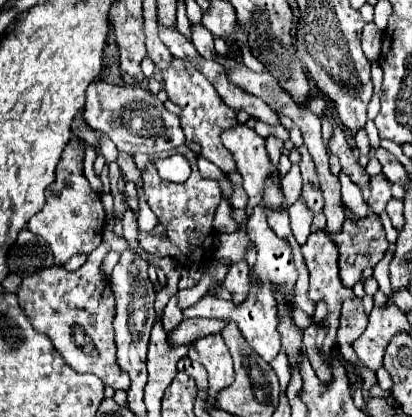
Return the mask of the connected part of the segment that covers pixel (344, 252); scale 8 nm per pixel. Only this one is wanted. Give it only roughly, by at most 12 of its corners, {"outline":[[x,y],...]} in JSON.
{"outline":[[376,215],[346,219],[330,239],[350,289],[388,249]]}

